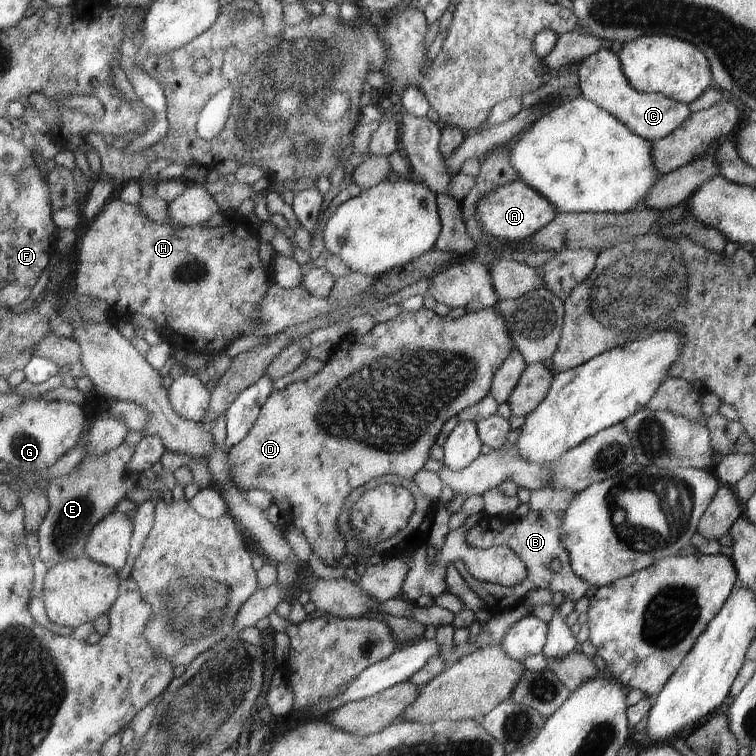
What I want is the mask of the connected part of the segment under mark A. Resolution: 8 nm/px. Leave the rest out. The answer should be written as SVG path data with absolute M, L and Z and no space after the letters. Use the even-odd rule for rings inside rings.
M517 180L503 187L494 189L486 195L477 208L476 219L483 230L488 231L495 240L505 242L525 242L541 228L549 225L556 218L556 208L545 197L523 181Z

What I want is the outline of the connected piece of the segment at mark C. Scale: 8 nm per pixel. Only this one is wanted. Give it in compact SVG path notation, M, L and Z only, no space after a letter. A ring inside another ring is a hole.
M605 45L577 64L577 76L579 81L576 86L580 89L582 98L609 112L621 120L637 137L651 144L680 128L681 124L693 113L687 104L677 103L663 94L641 93L633 89L621 73L616 55Z

